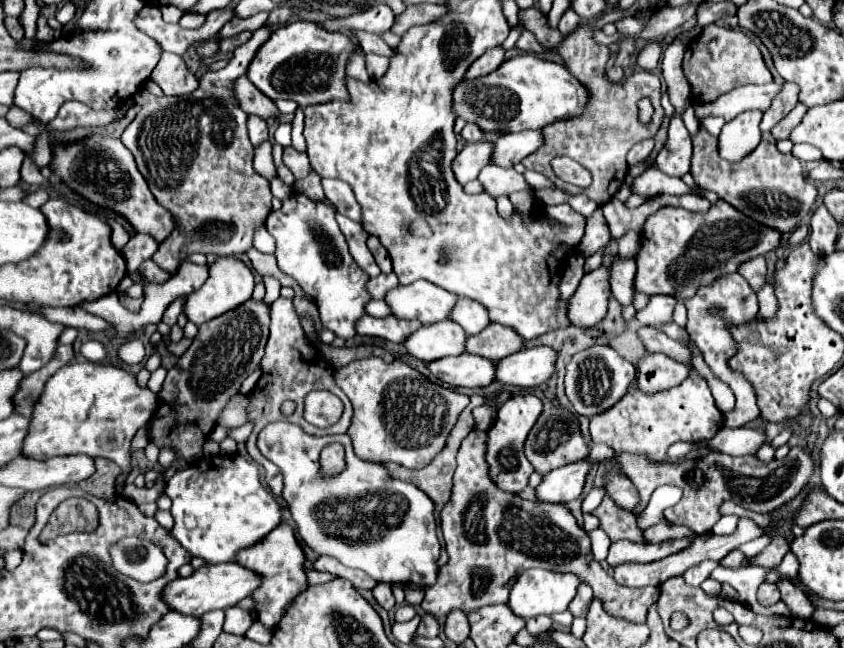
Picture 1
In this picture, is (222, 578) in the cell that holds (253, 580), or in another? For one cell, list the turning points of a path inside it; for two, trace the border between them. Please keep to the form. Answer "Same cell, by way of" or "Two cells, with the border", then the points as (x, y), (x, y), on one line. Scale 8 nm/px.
Same cell, by way of (251, 578)

